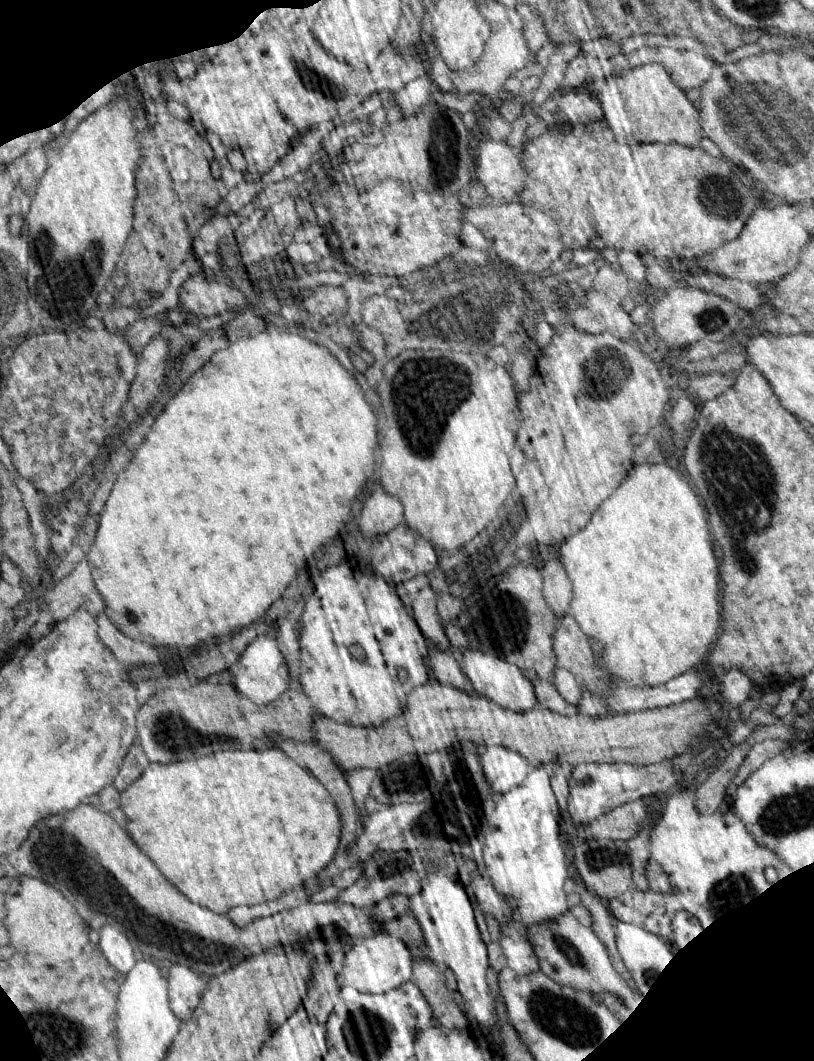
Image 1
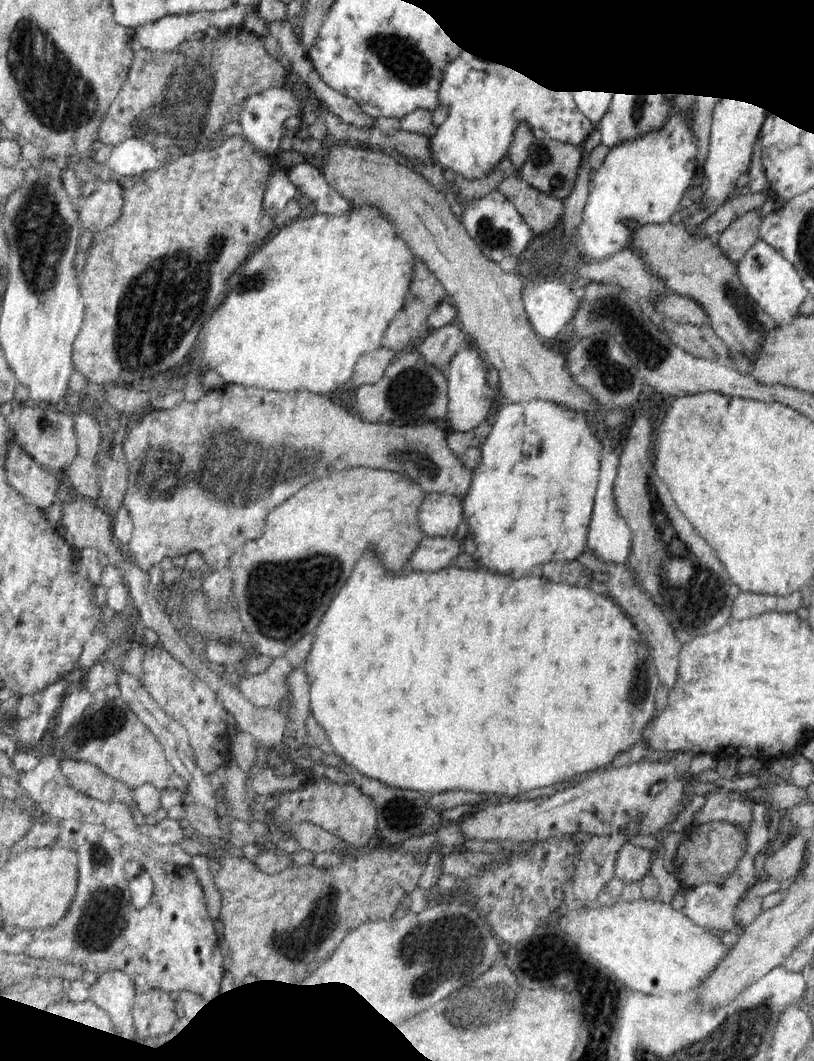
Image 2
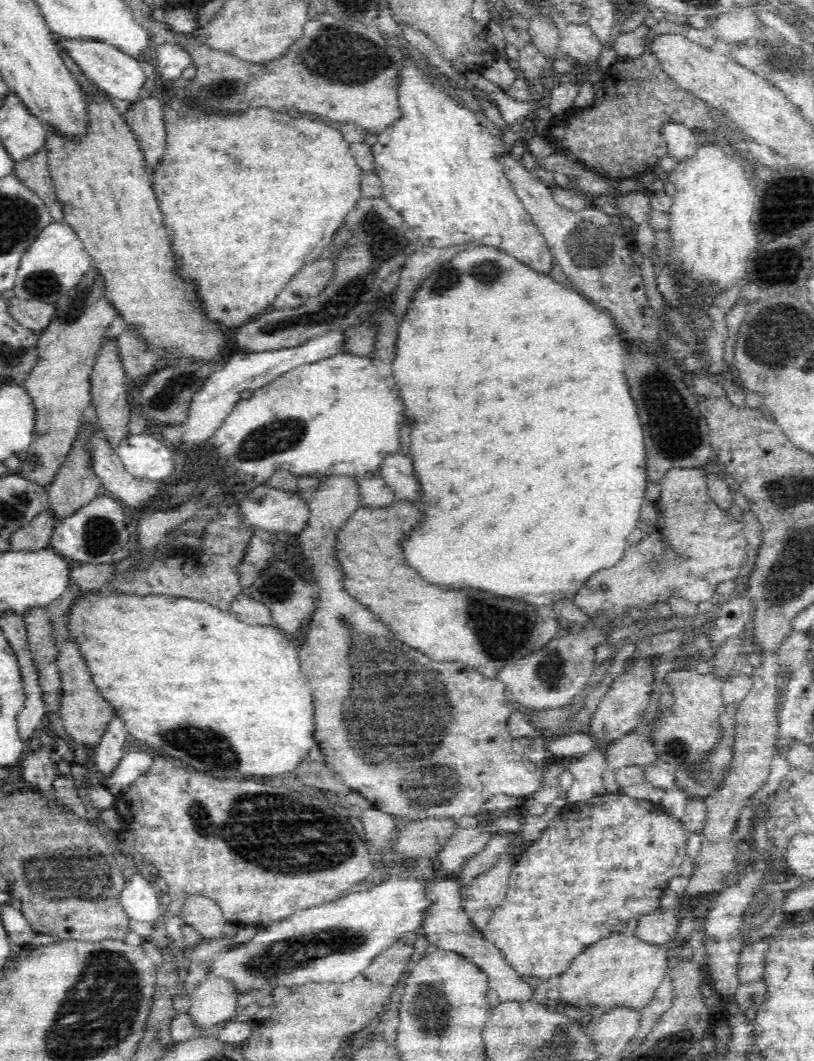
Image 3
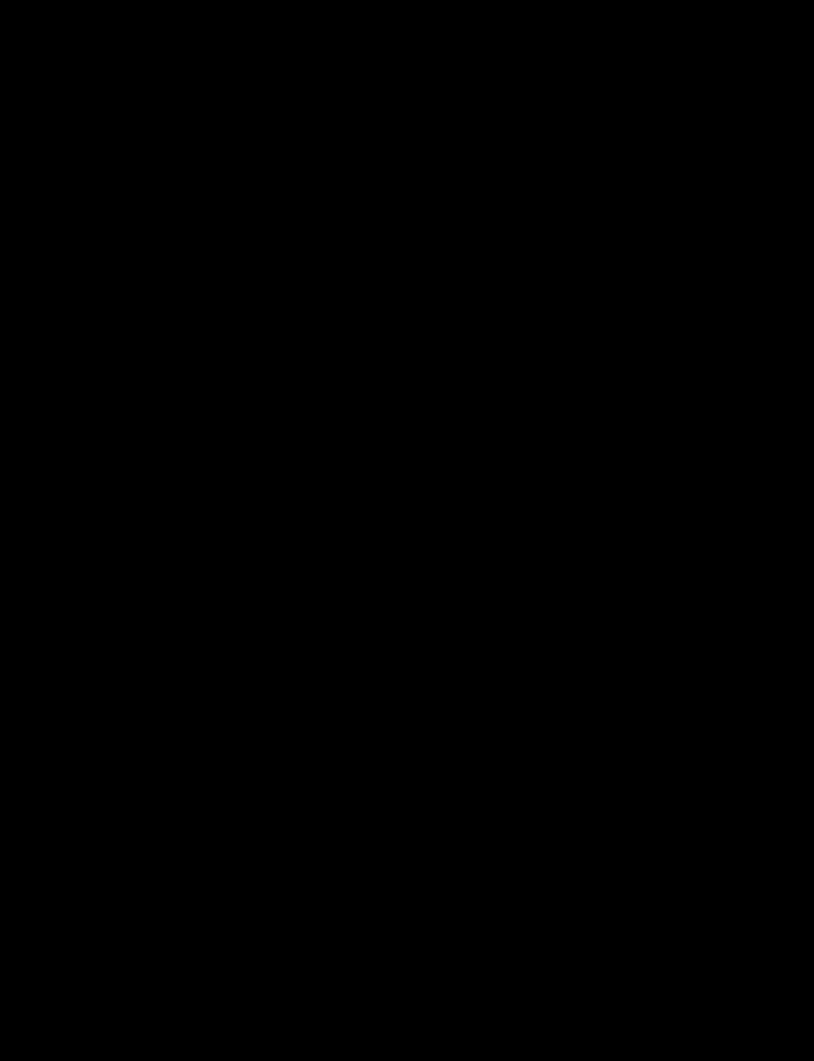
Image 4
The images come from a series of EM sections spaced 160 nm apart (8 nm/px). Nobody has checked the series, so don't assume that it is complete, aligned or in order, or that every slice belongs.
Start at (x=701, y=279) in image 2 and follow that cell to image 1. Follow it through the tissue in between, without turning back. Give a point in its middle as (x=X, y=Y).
(x=83, y=852)

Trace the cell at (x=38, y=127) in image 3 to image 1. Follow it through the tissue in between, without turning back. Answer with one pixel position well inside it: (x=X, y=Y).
(x=292, y=1052)

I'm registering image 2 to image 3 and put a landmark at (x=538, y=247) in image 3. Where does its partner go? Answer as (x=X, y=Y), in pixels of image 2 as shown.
(x=633, y=746)

